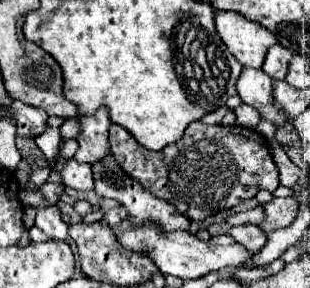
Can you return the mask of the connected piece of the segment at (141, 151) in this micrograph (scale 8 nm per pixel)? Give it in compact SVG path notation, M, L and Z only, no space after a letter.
M193 121L177 143L167 145L163 151L147 151L123 127L111 125L109 141L115 161L131 179L135 179L143 189L151 189L155 197L169 201L181 215L191 221L203 221L219 211L233 209L241 201L255 197L259 189L273 193L279 187L279 169L271 157L269 143L255 129L245 129L239 125L203 125L201 121Z

